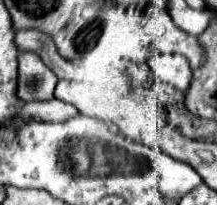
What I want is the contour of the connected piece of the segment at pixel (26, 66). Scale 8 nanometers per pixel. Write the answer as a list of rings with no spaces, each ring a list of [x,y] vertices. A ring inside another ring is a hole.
[[[19,51],[17,55],[17,97],[23,103],[29,101],[49,101],[53,99],[53,89],[57,75],[43,65],[39,55],[33,51]]]

